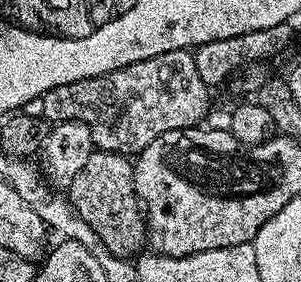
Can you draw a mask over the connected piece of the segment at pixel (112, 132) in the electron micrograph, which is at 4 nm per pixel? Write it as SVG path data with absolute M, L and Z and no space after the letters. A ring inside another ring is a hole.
M190 49L164 51L152 59L137 61L99 77L85 77L60 87L52 87L42 96L42 120L47 123L79 121L88 127L95 150L103 153L138 155L152 139L168 131L203 124L210 109L211 86L200 79L196 59Z

